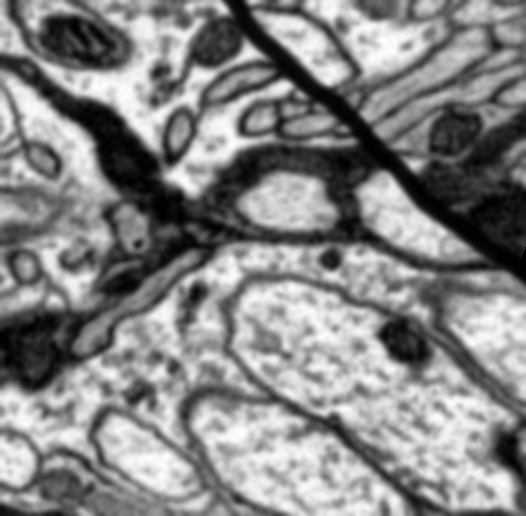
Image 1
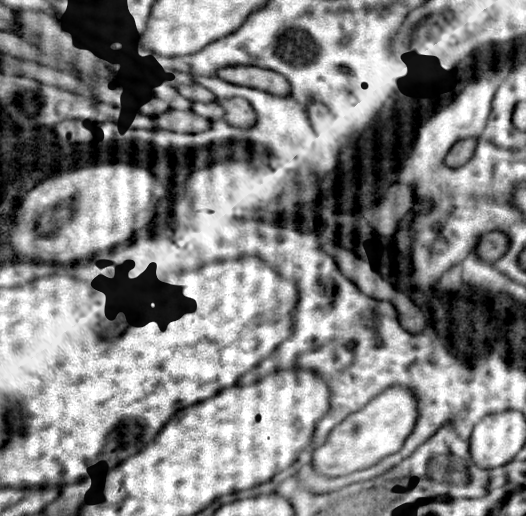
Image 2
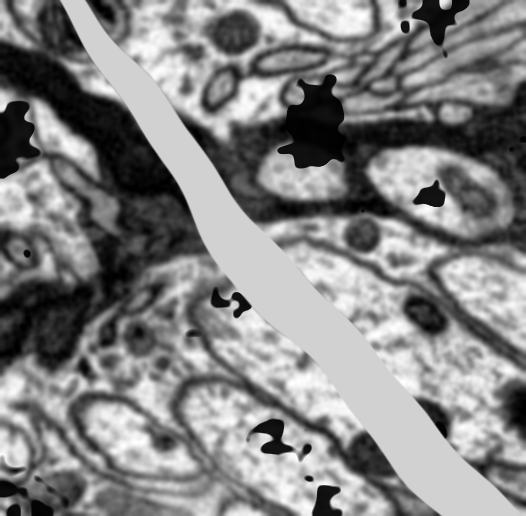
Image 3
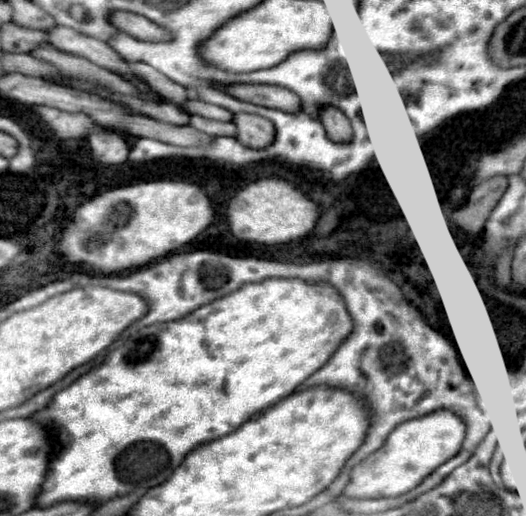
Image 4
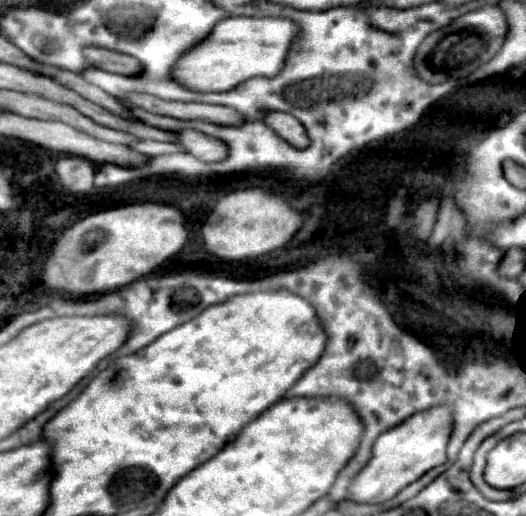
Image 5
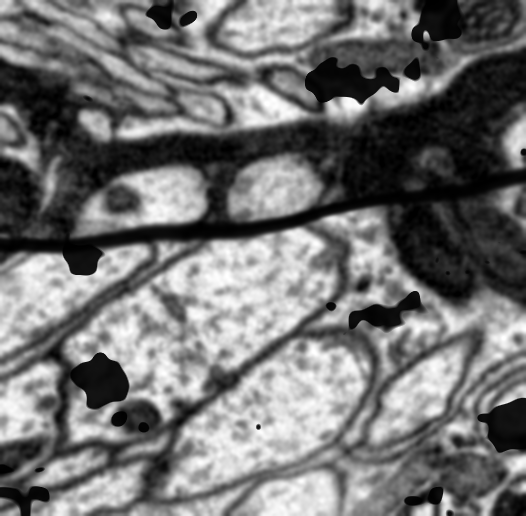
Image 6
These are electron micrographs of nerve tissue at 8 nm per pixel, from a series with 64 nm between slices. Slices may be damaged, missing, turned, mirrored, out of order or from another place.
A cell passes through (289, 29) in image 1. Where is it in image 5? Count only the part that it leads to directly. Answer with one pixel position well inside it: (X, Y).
(242, 49)

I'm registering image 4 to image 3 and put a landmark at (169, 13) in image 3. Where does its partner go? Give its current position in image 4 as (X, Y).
(436, 42)

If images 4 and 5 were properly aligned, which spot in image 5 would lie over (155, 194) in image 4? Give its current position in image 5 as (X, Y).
(118, 221)

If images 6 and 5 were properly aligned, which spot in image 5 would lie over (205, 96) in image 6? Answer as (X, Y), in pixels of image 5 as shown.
(187, 132)

